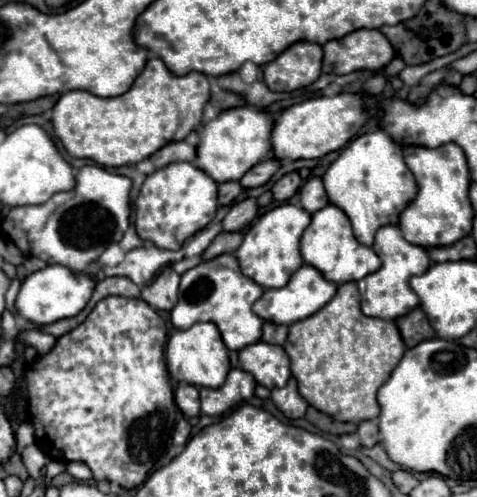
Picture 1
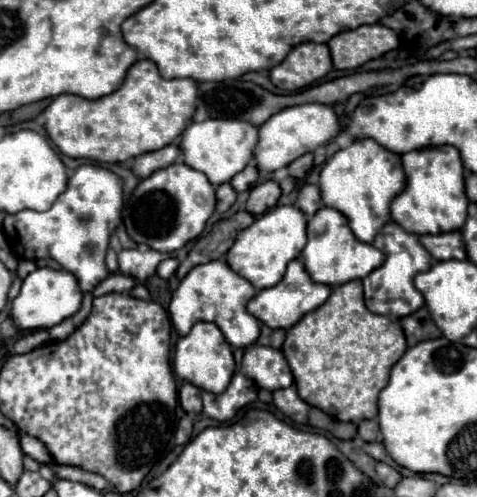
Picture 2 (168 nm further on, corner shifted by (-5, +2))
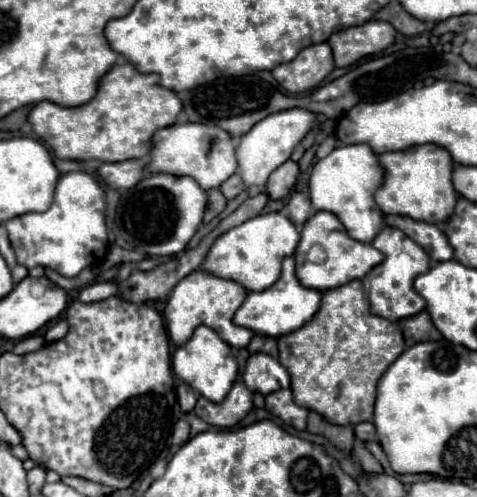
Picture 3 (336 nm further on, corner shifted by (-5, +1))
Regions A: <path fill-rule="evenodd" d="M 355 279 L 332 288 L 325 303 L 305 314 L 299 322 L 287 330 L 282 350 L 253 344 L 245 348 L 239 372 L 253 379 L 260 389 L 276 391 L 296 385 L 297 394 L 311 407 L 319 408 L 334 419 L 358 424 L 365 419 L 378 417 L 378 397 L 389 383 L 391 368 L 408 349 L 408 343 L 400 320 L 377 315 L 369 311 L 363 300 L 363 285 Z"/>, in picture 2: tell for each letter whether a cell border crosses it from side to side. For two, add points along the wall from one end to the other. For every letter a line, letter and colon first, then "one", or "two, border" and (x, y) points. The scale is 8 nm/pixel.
A: two, border (282, 350), (282, 355), (288, 364), (294, 383)

